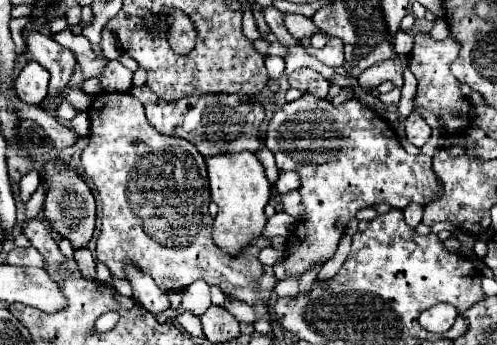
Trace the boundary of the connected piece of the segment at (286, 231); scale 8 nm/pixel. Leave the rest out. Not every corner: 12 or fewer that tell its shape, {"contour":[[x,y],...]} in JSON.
{"contour":[[276,213],[268,219],[260,237],[292,233],[292,217]]}

